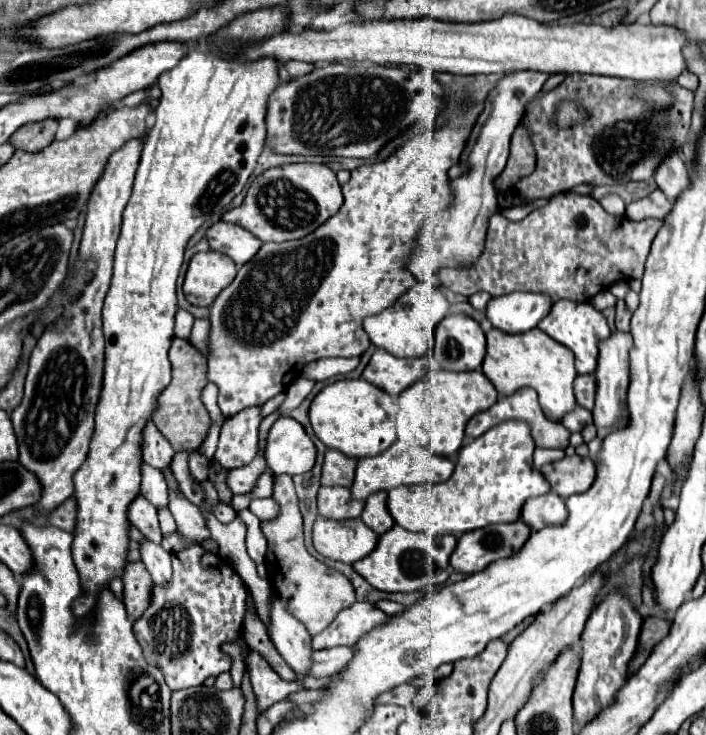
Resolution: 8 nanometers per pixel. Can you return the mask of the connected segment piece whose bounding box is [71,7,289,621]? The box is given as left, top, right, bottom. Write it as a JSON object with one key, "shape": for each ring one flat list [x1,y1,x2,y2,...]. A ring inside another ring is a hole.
{"shape":[[271,7,271,9,259,9,259,11,253,11,253,13,245,13,245,15,239,15,237,19,233,19,225,29,213,33,211,37,203,37,199,39,203,43,203,49,201,51,191,51,191,55,183,57,179,61,179,65,167,73,163,73,159,79,161,79,161,105,157,105,155,109,155,115,157,115,157,121,155,121,155,127,147,133,147,139,145,139,145,145,143,145,143,153,141,153,141,161,139,161,139,169,137,169,137,175,135,175,135,185,133,185,133,193,131,193,131,199,127,203,127,209,123,213,123,227,121,227,121,237,117,241,117,249,115,249,115,263,113,263,113,279,111,279,111,289,105,297,105,307,103,307,103,331,105,331,105,367,103,367,103,385,101,385,101,395,99,395,99,403,95,407,95,433,91,437,91,447,89,447,89,453,87,453,87,461,83,463,83,467,77,469,77,473,73,475,73,483,75,483,75,501,77,501,77,525,75,525,75,533,73,533,73,561,75,561,75,567,79,571,79,577,81,577,81,591,83,595,79,595,75,601,73,601,73,613,75,613,75,619,85,619,95,611,95,603,99,599,99,593,103,589,109,589,109,583,111,579,115,577,121,577,123,571,125,571,125,565,127,565,127,553,129,553,129,517,127,517,127,511,129,511,129,505,133,503,133,499,141,493,141,463,143,463,143,453,141,453,141,447,143,447,143,429,147,425,147,421,151,419,153,411,159,407,157,403,157,397,161,395,163,387,167,387,171,383,171,363,167,359,167,351,171,347,171,341,175,337,175,315,177,315,177,275,181,271,181,265,183,265,183,253,185,253,185,247,187,247,187,241,191,239,191,235,195,235,195,231,207,221,211,219,213,215,221,213,231,201,235,195,241,193,241,189,245,187,247,179,251,177,253,169,255,169,255,163,257,163,257,157,259,153,263,151,265,147,265,111,267,111,267,95,271,95,271,91,279,85,279,77,277,77,277,63,273,59,259,59,259,61,253,61,253,63,241,63,241,61,227,61,219,55,215,43,217,41,225,41,225,39,241,39,241,41,263,41,279,31,285,31,287,27,287,11,285,7]]}

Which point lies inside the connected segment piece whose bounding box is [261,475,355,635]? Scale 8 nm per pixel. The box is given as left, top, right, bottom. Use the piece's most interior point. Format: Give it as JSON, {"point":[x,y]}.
{"point":[315,593]}

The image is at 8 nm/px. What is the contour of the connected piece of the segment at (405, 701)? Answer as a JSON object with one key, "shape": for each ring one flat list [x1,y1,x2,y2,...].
{"shape":[[401,685,401,687,395,687,395,691,387,691,383,693,377,703,395,703,395,705,401,705,401,707,407,707,413,703,417,695,417,689,413,685]]}

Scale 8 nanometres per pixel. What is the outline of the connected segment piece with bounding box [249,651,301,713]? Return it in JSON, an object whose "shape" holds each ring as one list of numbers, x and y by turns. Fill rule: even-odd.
{"shape":[[249,651,249,675,259,713,267,711,277,701,283,701,289,693,301,691,299,681,283,681,257,651]]}

